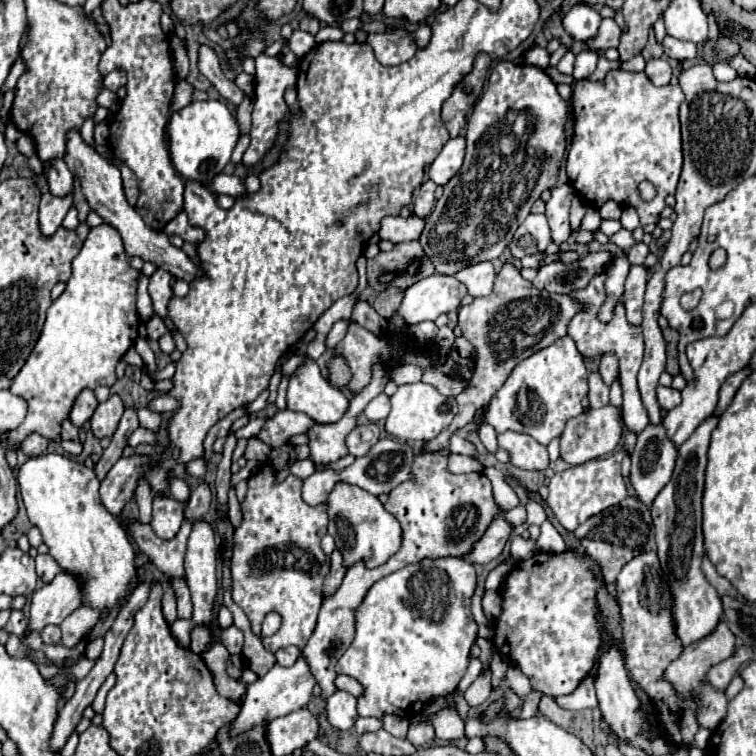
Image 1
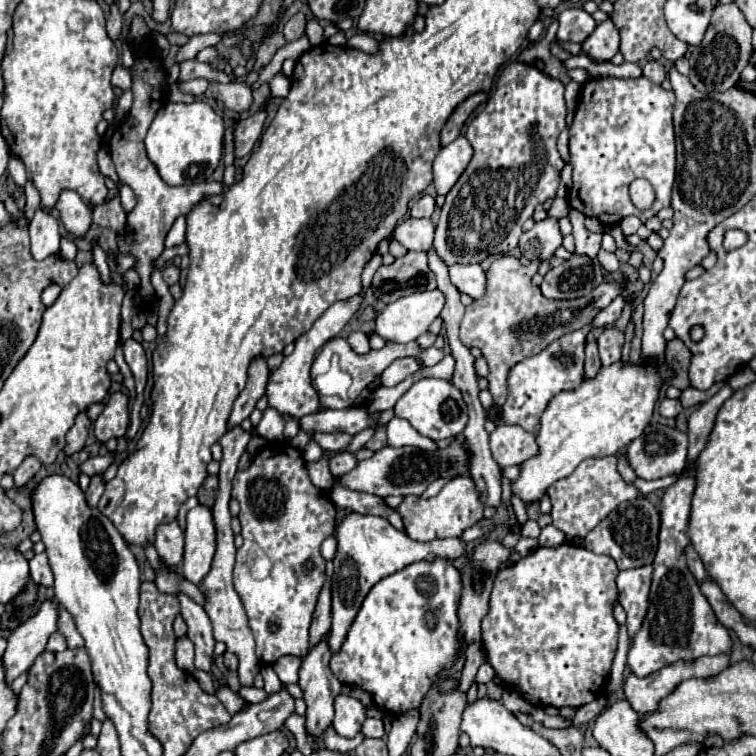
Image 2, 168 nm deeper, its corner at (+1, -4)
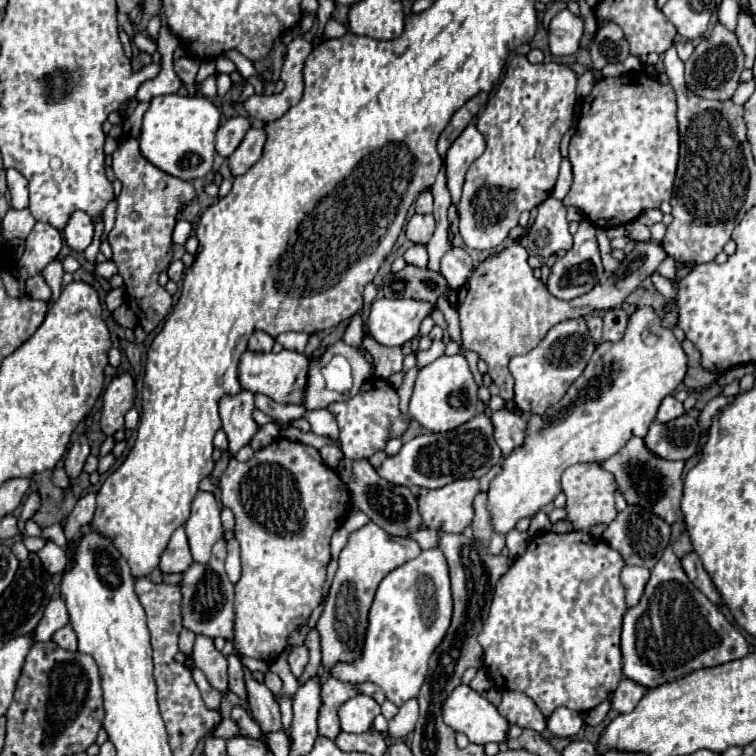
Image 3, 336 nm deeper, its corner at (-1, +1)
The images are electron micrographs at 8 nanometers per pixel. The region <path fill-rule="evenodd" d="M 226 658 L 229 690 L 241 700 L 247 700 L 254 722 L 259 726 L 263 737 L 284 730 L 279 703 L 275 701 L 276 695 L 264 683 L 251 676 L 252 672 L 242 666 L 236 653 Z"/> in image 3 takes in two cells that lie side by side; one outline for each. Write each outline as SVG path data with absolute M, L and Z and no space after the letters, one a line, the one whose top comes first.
M236 653L226 657L228 660L228 683L229 690L234 692L241 698L247 700L246 678L244 674L244 666L242 666Z
M244 668L248 695L248 708L250 708L251 714L253 714L252 717L254 722L256 722L256 724L259 726L263 737L269 733L275 733L279 732L280 730L284 730L279 703L275 701L276 695L271 693L271 690L269 690L264 683L255 680L254 677L251 676L251 673L252 672L250 672L248 668Z

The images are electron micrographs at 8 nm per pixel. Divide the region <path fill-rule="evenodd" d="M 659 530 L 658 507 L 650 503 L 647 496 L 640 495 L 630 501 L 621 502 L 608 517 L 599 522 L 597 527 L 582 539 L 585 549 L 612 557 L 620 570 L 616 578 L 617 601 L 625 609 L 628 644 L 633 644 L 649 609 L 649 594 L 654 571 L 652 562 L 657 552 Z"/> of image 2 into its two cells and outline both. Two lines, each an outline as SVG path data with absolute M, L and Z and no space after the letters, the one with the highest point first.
M640 495L630 501L621 502L582 540L585 549L612 557L619 570L626 570L652 564L657 552L659 530L658 507L650 503L647 496Z
M649 564L633 569L620 570L617 575L617 601L625 609L628 644L633 644L649 609L653 571L652 564Z

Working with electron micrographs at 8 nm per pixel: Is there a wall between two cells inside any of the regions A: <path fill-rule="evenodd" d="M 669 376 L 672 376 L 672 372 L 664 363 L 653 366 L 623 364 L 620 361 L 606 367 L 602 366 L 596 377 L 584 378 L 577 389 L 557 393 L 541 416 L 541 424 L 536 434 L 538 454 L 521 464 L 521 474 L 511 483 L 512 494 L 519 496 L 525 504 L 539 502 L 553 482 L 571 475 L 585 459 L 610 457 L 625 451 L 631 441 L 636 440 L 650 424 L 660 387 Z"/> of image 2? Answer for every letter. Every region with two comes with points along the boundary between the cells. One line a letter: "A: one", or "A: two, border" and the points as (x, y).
A: one

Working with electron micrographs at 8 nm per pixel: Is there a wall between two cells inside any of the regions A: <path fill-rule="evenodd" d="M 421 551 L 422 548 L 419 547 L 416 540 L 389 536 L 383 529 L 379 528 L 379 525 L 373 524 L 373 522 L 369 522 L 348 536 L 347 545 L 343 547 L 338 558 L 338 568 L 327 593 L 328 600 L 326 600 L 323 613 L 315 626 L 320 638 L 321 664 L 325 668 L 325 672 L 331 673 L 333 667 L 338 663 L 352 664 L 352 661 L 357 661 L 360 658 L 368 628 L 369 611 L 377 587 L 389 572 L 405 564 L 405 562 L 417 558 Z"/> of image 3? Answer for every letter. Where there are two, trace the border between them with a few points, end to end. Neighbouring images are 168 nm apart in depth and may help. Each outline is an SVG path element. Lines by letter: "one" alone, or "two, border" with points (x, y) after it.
A: one

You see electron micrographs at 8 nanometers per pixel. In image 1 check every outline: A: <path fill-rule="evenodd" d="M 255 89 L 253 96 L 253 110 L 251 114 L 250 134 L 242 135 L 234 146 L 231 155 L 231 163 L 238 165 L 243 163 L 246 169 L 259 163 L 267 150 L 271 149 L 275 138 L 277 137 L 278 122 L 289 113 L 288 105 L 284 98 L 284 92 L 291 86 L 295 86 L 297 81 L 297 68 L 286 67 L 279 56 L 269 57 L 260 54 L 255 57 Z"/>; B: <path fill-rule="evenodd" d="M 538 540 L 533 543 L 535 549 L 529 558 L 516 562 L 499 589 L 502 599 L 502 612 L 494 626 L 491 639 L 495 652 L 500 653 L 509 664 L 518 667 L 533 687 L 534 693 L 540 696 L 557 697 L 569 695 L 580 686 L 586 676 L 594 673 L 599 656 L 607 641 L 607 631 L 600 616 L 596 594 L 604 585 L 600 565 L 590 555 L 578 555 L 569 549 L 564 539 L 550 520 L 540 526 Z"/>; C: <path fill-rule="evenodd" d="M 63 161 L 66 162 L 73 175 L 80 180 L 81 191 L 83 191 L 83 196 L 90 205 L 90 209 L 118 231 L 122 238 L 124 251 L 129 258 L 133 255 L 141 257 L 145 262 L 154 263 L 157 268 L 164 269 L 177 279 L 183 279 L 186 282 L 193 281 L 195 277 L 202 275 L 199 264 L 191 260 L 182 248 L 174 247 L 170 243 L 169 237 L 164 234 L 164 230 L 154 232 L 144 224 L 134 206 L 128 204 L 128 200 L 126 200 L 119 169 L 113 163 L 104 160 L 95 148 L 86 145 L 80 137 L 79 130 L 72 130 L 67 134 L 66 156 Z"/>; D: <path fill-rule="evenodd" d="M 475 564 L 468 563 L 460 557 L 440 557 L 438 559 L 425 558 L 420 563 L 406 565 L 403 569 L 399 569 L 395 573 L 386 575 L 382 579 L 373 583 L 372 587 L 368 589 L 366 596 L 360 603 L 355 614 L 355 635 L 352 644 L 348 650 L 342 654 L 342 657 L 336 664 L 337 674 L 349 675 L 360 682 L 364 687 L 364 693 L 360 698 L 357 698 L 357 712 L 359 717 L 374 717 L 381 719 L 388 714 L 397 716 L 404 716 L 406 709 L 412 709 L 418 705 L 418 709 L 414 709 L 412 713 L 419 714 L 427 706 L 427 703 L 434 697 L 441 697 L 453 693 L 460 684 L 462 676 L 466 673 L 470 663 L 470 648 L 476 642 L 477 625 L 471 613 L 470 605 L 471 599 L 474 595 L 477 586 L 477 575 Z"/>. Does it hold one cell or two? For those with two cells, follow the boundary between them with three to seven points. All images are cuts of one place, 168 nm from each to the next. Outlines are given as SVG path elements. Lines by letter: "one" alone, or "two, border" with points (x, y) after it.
A: two, border (249, 134), (249, 142), (243, 152), (241, 162)
B: two, border (567, 548), (559, 552), (535, 549)
C: one
D: one

